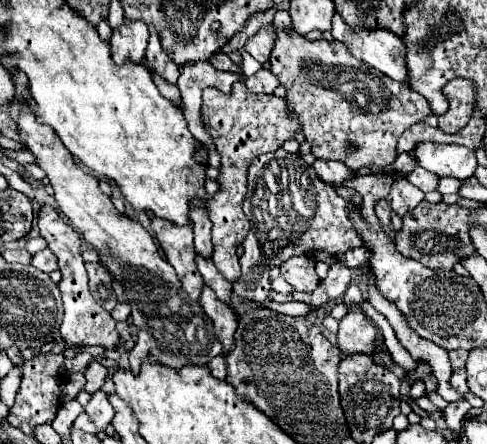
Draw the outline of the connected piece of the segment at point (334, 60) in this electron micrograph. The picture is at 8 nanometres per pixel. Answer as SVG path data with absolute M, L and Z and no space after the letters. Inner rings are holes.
M277 31L277 43L271 51L269 63L271 63L273 75L277 75L281 85L287 89L287 97L285 97L287 105L297 113L297 119L303 125L303 135L311 143L313 155L317 159L340 161L353 169L361 169L369 165L377 165L385 169L393 165L397 159L399 135L407 127L421 123L423 117L431 113L423 95L411 91L411 87L405 87L401 83L395 83L393 79L387 79L387 75L379 75L379 71L367 67L367 63L355 59L351 51L347 51L347 47L343 47L343 43L339 41L331 41L331 43L325 39L307 41L295 31L289 35L285 31ZM347 141L357 143L357 151L351 155L347 155L343 149Z

